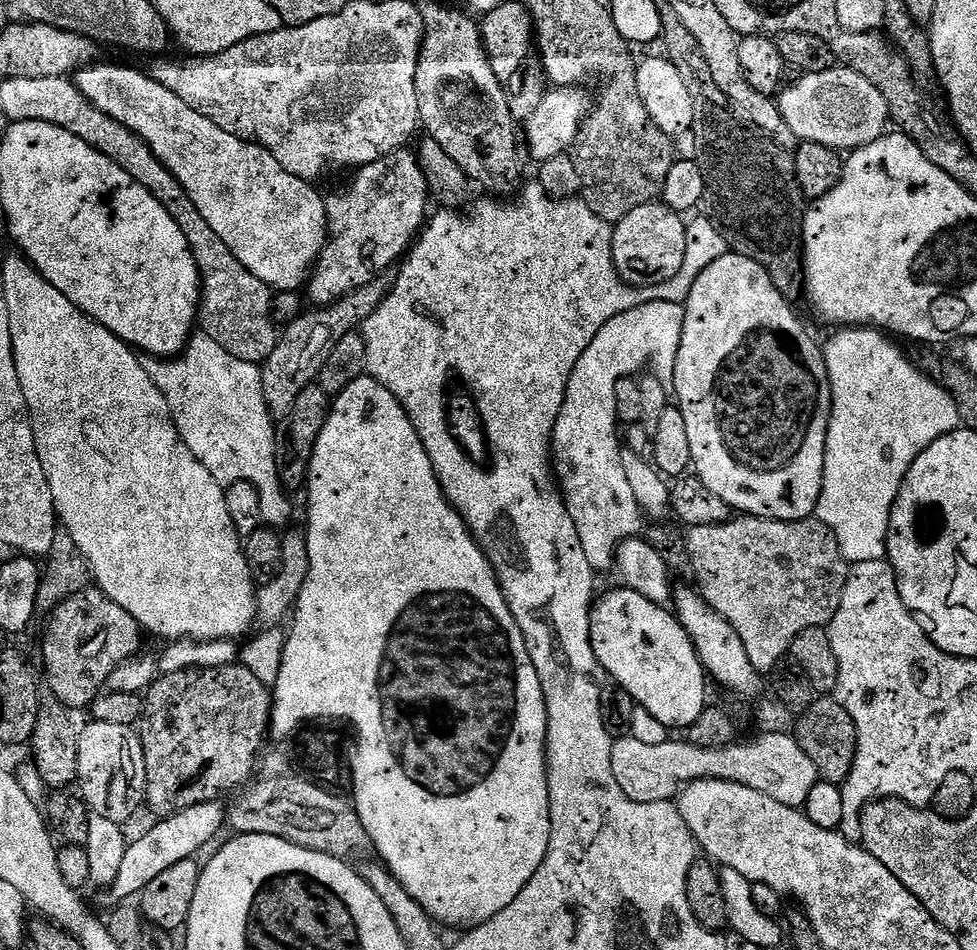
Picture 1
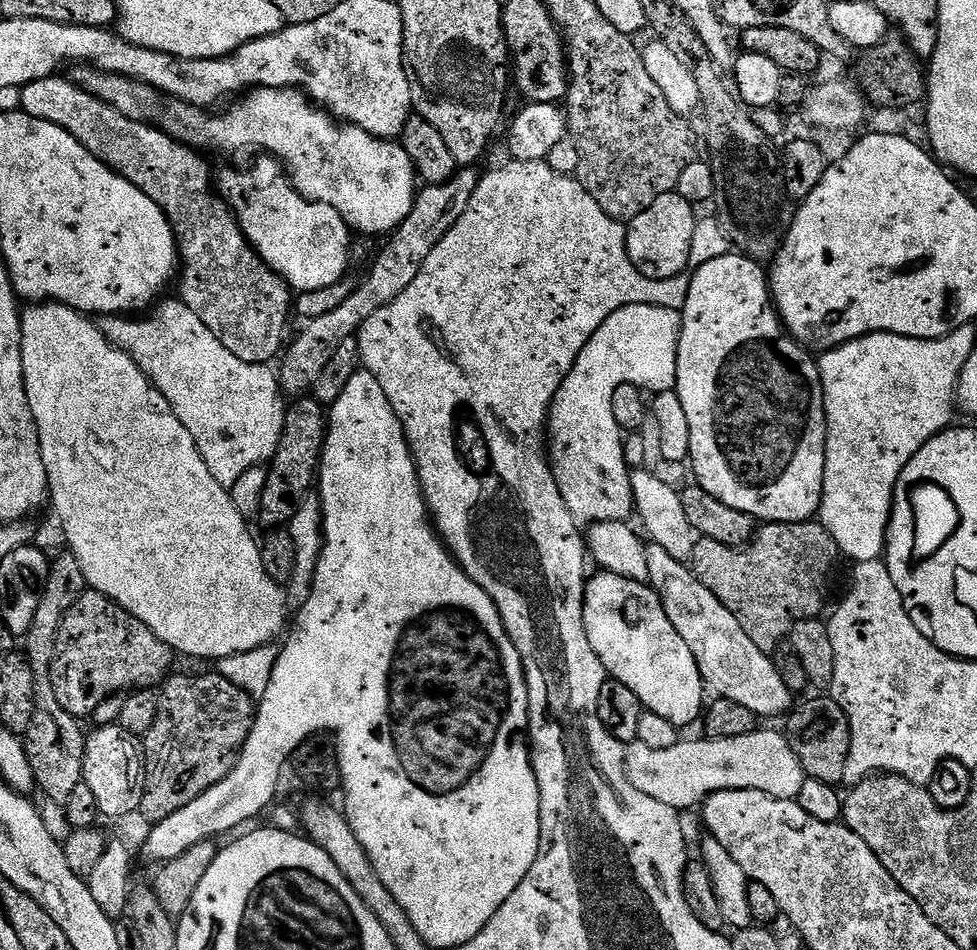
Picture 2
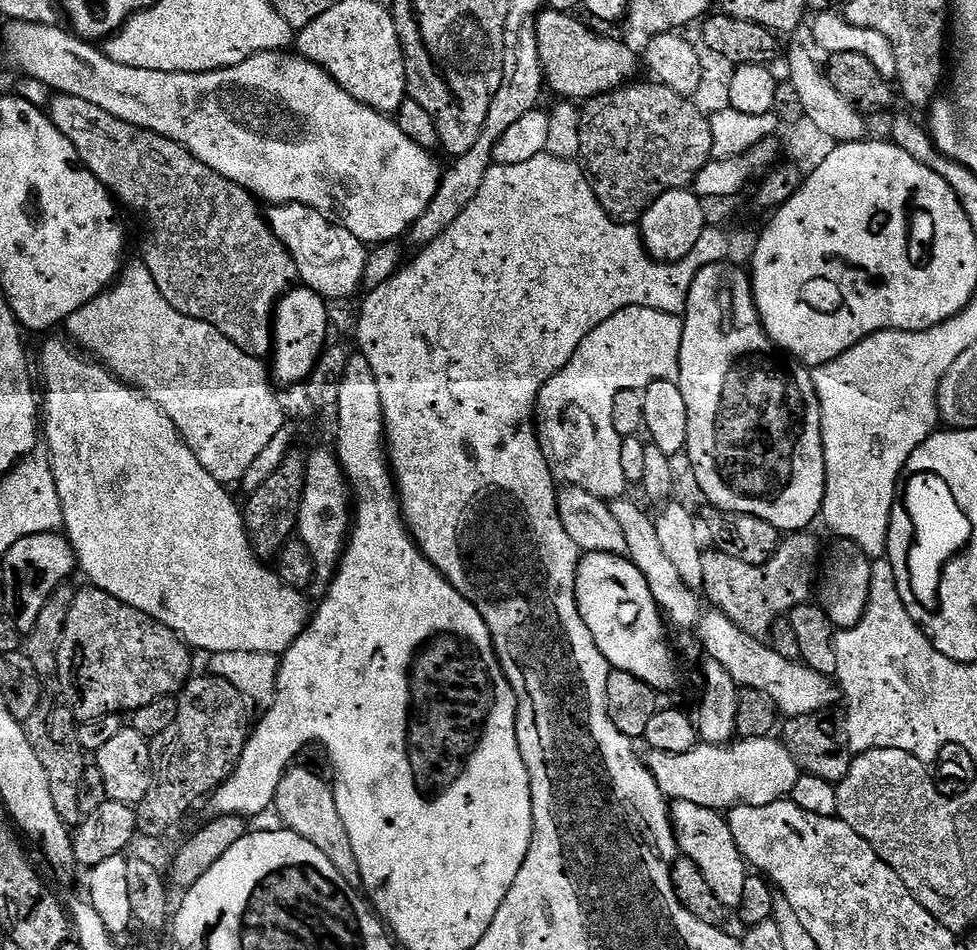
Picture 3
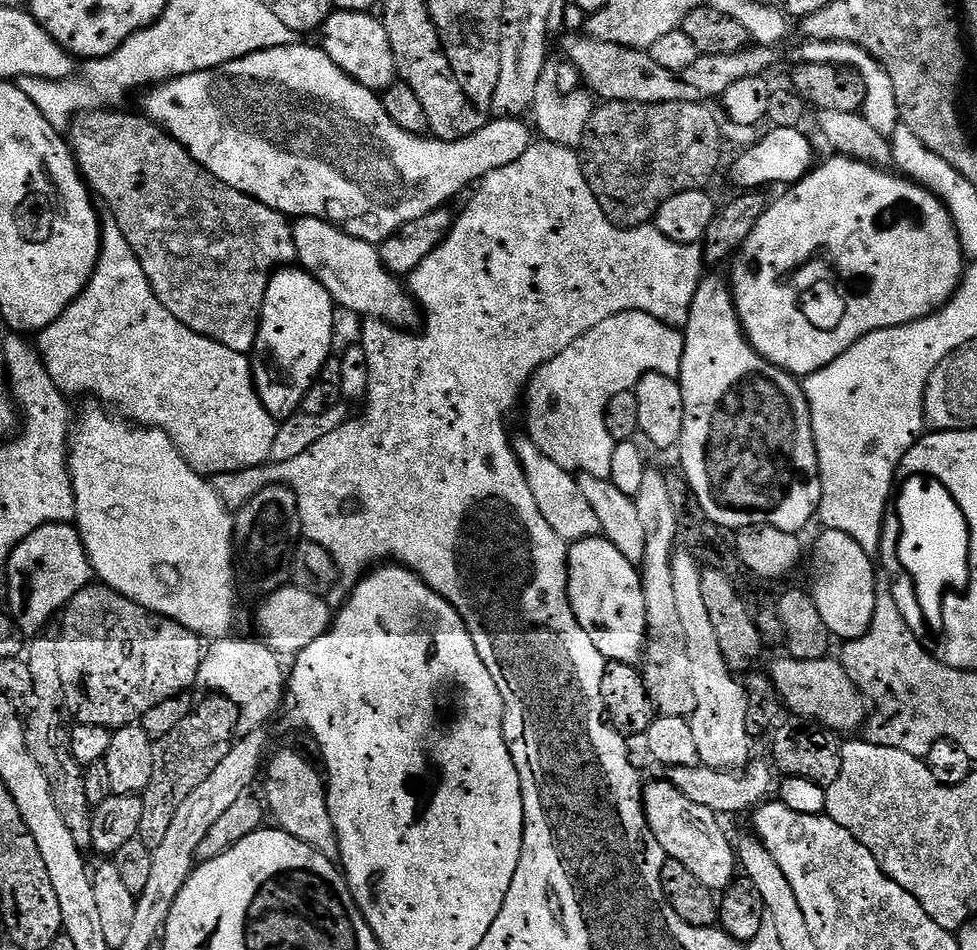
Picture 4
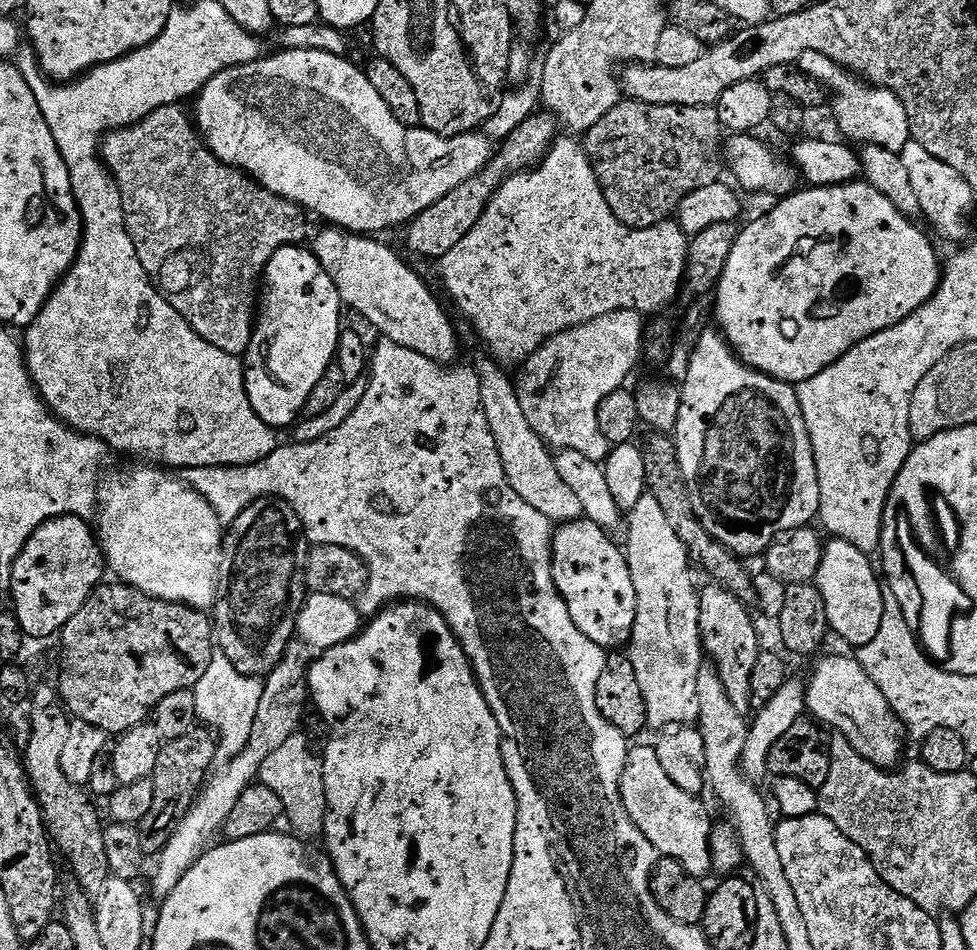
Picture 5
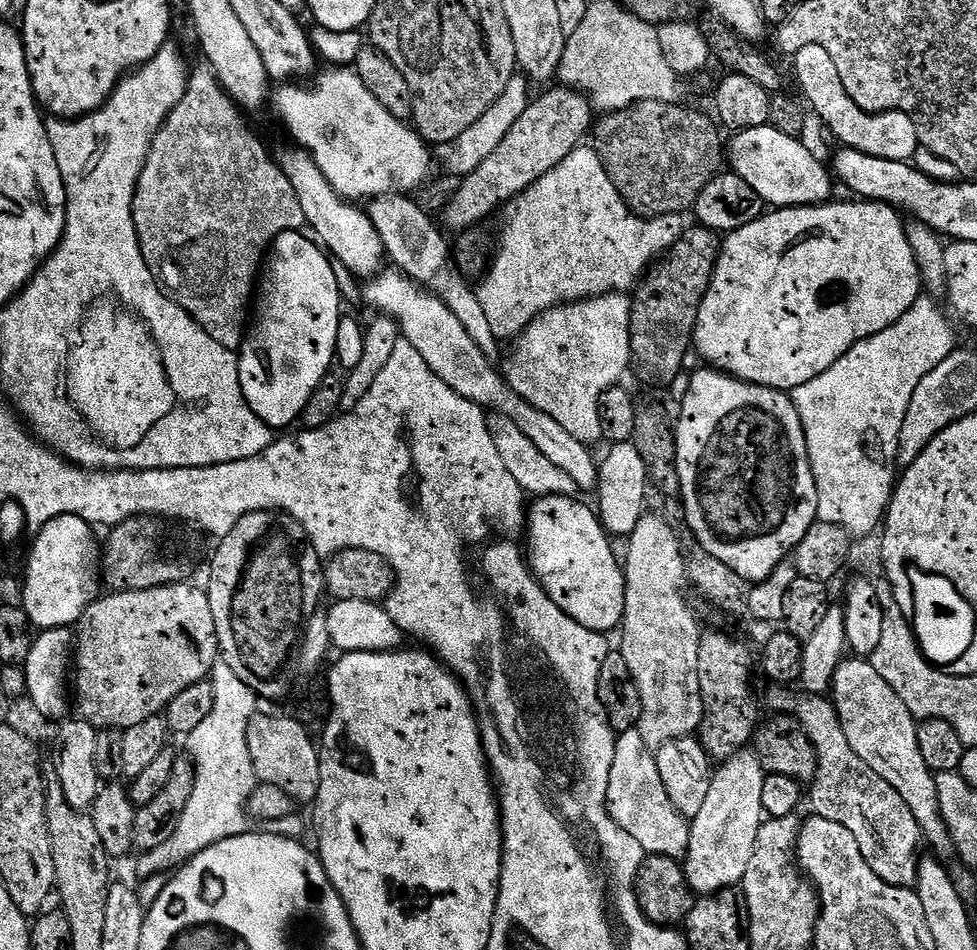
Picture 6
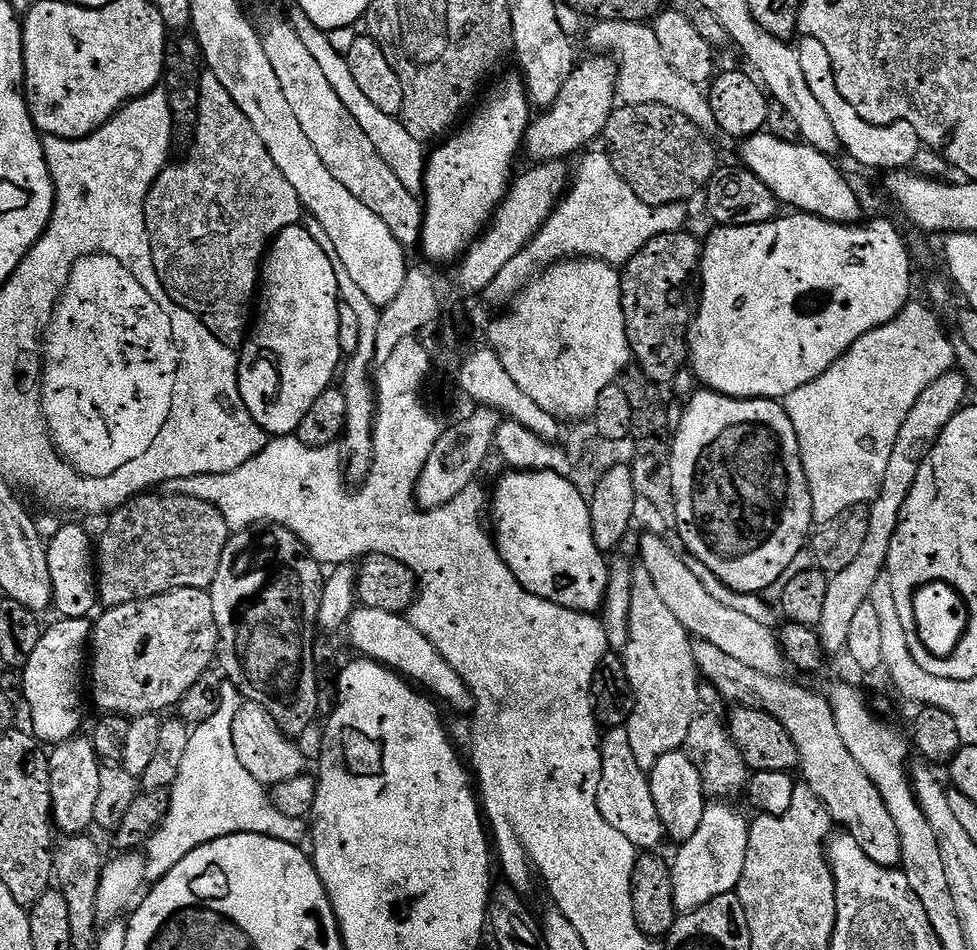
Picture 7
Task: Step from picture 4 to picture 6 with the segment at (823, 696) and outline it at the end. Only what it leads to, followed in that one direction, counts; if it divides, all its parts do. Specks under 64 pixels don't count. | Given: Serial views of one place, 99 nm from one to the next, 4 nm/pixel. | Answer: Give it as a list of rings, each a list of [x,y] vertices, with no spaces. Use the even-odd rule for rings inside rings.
[[[845,658],[832,678],[830,699],[854,754],[858,754],[878,778],[890,782],[890,786],[902,794],[902,802],[910,806],[910,814],[914,814],[923,839],[937,852],[933,853],[940,858],[953,855],[952,835],[940,809],[936,776],[926,766],[922,750],[918,750],[918,721],[906,710],[906,702],[898,698],[894,686],[874,670],[871,659]]]

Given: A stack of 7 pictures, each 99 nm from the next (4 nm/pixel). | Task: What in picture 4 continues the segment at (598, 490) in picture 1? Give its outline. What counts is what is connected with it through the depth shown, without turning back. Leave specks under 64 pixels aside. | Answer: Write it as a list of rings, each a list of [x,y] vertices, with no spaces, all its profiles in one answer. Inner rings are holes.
[[[623,312],[614,318],[606,318],[606,322],[598,322],[594,330],[582,334],[578,342],[570,342],[570,346],[566,346],[558,358],[550,358],[550,362],[546,362],[532,375],[522,400],[522,408],[524,404],[524,412],[528,415],[527,439],[534,441],[538,450],[542,450],[550,462],[562,466],[562,470],[573,474],[585,472],[594,474],[594,478],[609,479],[617,446],[617,441],[610,438],[610,430],[606,430],[606,406],[610,398],[614,398],[614,394],[633,391],[647,372],[679,377],[683,353],[683,331],[663,324],[645,312]]]

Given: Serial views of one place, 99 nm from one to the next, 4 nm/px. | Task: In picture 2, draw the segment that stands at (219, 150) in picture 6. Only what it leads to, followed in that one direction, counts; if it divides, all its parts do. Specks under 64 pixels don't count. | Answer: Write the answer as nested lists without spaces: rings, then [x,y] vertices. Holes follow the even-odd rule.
[[[57,74],[47,76],[38,82],[30,82],[20,89],[20,108],[26,113],[39,120],[46,122],[54,122],[58,126],[62,126],[74,138],[78,138],[78,142],[82,142],[82,146],[86,146],[86,150],[90,150],[90,154],[94,154],[94,158],[98,158],[106,166],[110,166],[122,178],[126,178],[126,182],[130,182],[134,186],[138,186],[138,190],[142,190],[142,194],[146,194],[146,198],[150,198],[159,206],[166,214],[166,218],[172,227],[172,233],[176,236],[176,250],[178,253],[178,284],[180,280],[180,292],[178,299],[186,306],[190,306],[190,310],[194,310],[194,314],[198,314],[198,318],[202,318],[202,322],[206,322],[206,326],[210,326],[210,330],[214,330],[214,338],[218,338],[218,342],[222,342],[222,346],[226,346],[226,350],[233,352],[238,358],[242,358],[242,362],[250,362],[251,364],[267,364],[271,365],[273,361],[281,355],[282,349],[285,347],[284,331],[288,328],[288,312],[293,311],[294,296],[290,291],[288,284],[277,272],[273,272],[270,266],[264,264],[264,259],[253,250],[248,239],[242,234],[239,222],[236,221],[236,215],[232,213],[223,196],[214,187],[214,172],[208,169],[208,164],[203,160],[201,153],[197,149],[179,141],[174,136],[169,136],[167,132],[159,127],[151,128],[151,123],[142,120],[132,120],[129,116],[122,115],[118,110],[114,110],[114,106],[110,106],[106,102],[102,102],[98,98],[94,98],[86,90],[82,90],[77,84],[72,83],[71,79],[65,78],[63,75]]]

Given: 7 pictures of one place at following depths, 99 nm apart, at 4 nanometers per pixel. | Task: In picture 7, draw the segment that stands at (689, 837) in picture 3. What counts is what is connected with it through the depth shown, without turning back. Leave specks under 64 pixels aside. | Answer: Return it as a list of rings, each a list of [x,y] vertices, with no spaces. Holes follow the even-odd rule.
[[[627,727],[610,728],[603,733],[600,741],[600,753],[602,754],[602,778],[598,786],[598,810],[618,834],[626,834],[630,842],[637,850],[656,850],[660,843],[665,843],[662,818],[658,818],[658,806],[654,806],[654,794],[650,790],[648,781],[649,773],[634,759],[634,749],[630,746]]]

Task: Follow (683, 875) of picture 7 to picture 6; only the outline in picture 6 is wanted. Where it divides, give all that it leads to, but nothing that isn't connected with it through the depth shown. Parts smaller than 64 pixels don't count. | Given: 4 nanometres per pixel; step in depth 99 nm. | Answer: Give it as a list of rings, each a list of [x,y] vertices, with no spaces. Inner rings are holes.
[[[752,750],[734,754],[713,771],[710,791],[706,793],[706,803],[696,816],[691,817],[688,853],[682,857],[685,880],[693,893],[709,896],[711,892],[743,885],[746,866],[750,866],[750,858],[754,854],[754,841],[766,819],[762,806],[762,782],[765,775],[765,770],[760,765],[760,757]]]

